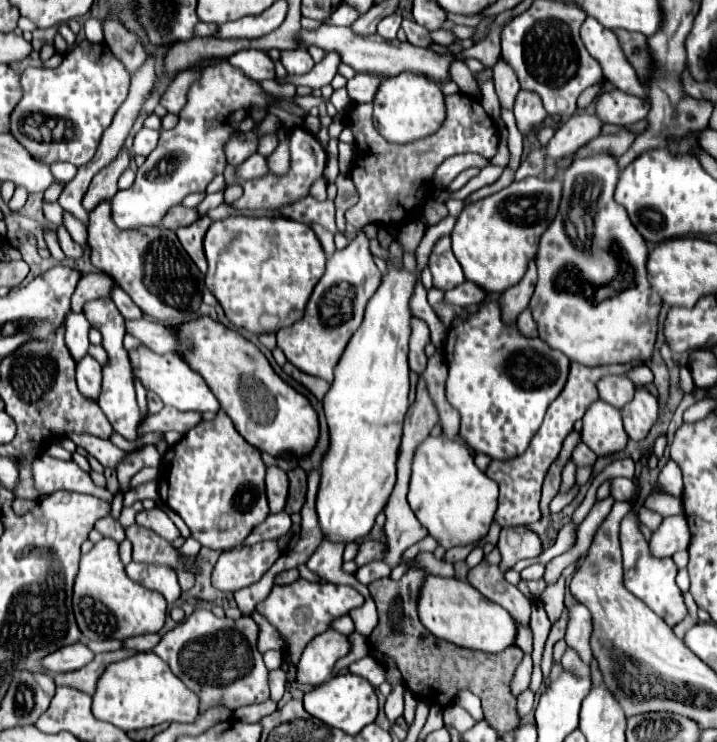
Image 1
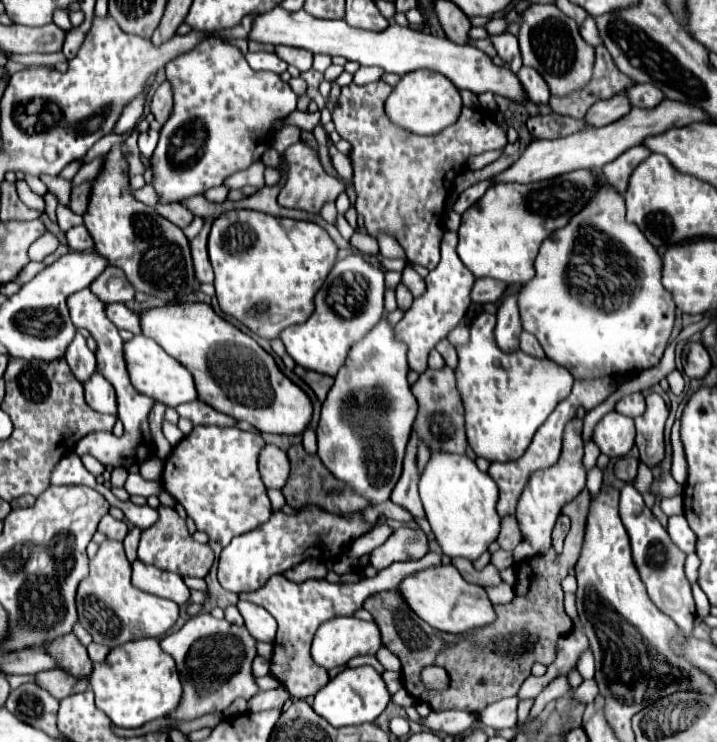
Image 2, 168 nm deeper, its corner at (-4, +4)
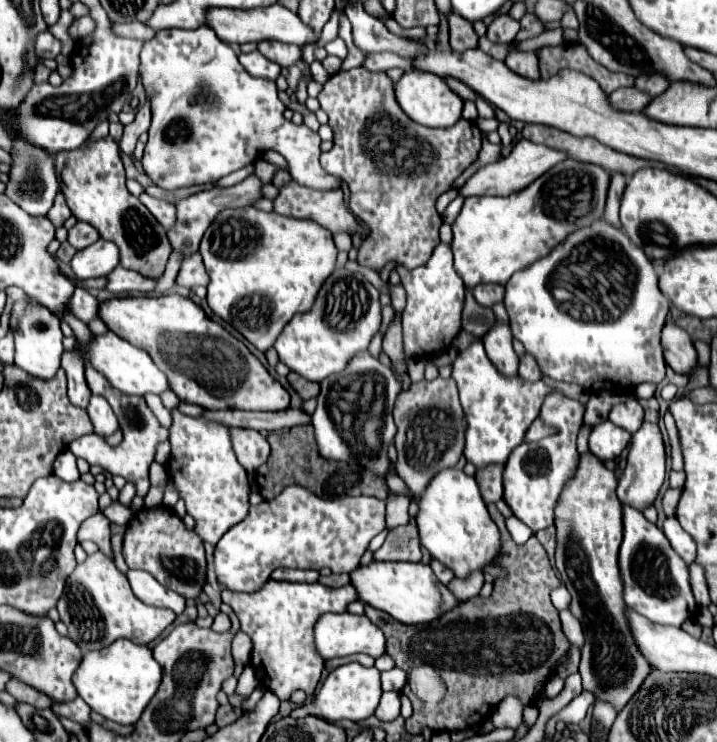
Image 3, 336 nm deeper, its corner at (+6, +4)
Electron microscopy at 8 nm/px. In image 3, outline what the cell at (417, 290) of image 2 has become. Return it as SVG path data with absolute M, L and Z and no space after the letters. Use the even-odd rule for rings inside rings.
M389 284L389 296L395 312L401 312L405 308L405 288L401 284Z

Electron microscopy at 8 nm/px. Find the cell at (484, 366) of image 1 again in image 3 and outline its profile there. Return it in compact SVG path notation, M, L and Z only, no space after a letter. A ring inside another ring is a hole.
M475 342L461 350L453 360L453 380L459 388L461 406L467 418L465 458L475 468L487 464L505 464L511 450L523 442L531 422L539 416L543 400L553 392L543 380L527 382L521 376L503 376L483 350L483 342Z

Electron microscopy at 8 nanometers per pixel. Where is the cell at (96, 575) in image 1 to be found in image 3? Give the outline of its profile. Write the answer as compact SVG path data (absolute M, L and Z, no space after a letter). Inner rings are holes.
M103 552L87 556L87 560L73 570L57 604L57 610L61 622L69 628L69 638L83 652L101 650L119 638L127 638L137 644L149 644L175 620L173 610L149 606L135 598L127 576L119 572L113 560L107 558Z

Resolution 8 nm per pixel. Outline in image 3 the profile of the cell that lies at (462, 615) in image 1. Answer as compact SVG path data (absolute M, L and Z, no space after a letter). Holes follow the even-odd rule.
M371 562L365 568L359 566L351 574L351 584L357 586L359 600L371 604L373 608L381 608L409 626L433 622L459 606L459 600L445 584L437 580L431 566L421 562Z

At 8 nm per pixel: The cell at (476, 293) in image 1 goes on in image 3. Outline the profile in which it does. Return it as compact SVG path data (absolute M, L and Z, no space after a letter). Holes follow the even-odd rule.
M479 284L475 288L471 288L473 298L481 304L481 306L493 306L495 302L503 300L505 288L499 284Z

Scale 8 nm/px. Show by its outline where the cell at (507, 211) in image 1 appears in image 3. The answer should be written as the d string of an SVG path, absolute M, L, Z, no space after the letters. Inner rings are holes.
M567 160L545 172L527 188L509 196L471 196L453 222L455 268L467 288L495 282L507 284L515 272L545 256L573 230L603 216L609 172L601 166Z

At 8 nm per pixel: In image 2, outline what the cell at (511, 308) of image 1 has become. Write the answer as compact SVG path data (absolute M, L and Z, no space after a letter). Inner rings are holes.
M517 294L507 296L497 310L497 326L495 326L495 342L503 352L519 350L519 334L521 334L521 318L517 308Z

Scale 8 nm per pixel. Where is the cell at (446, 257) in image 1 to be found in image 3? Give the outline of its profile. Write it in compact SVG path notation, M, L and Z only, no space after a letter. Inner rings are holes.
M439 242L427 264L405 270L397 266L401 284L407 290L407 306L403 310L403 356L405 364L415 356L437 354L451 346L461 330L461 310L465 300L465 286L453 266L451 246Z

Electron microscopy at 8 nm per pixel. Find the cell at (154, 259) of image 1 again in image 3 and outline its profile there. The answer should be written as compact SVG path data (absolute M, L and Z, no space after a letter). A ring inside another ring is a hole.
M109 136L91 146L81 146L81 150L55 154L55 170L59 176L61 192L65 194L73 216L91 224L103 240L117 244L119 264L139 272L145 278L161 278L173 248L165 228L125 188L125 168L119 158L117 142Z

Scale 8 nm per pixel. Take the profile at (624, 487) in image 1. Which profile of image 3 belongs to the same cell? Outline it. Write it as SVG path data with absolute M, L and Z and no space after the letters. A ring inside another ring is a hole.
M623 504L623 544L619 550L619 568L625 584L625 602L631 610L651 622L669 626L681 626L687 618L695 616L697 604L689 586L687 564L683 564L671 548L665 534L629 504Z

